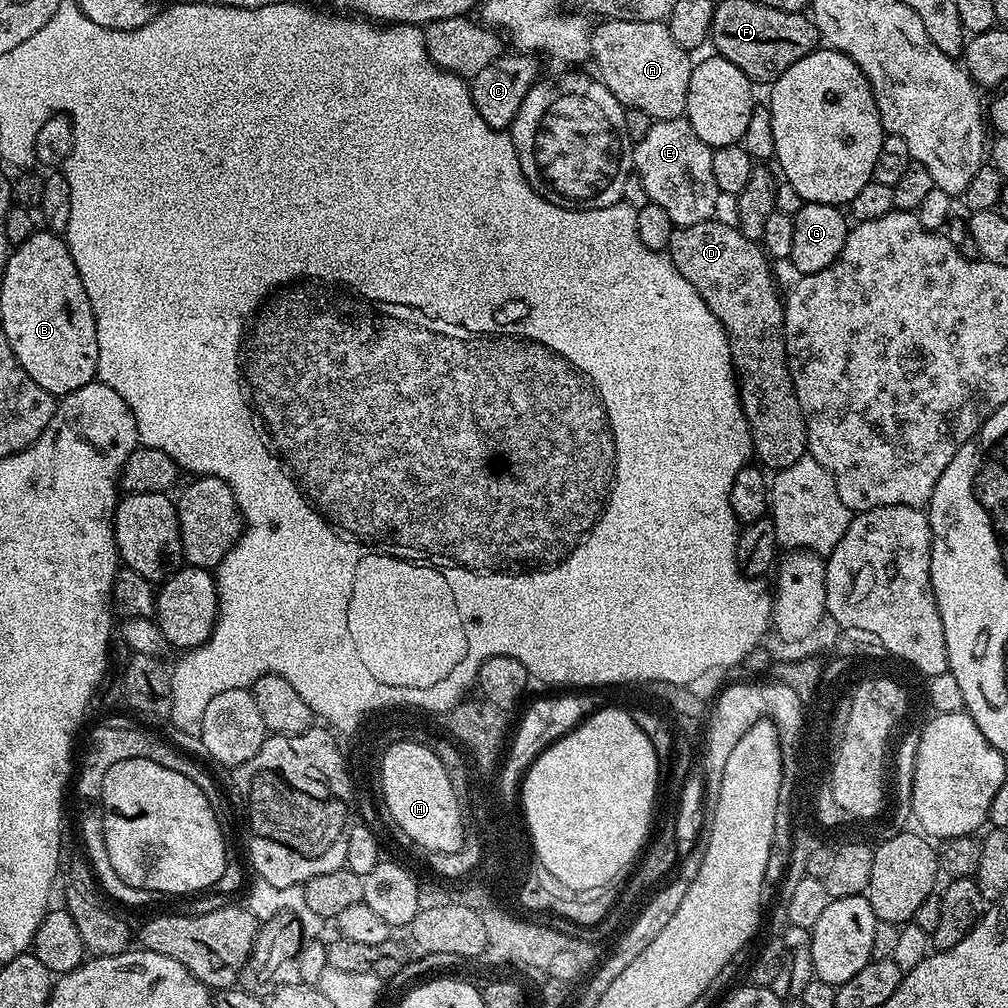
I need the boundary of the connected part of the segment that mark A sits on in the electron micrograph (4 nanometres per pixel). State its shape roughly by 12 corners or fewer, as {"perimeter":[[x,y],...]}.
{"perimeter":[[608,18],[591,63],[625,108],[685,115],[694,67],[667,23]]}

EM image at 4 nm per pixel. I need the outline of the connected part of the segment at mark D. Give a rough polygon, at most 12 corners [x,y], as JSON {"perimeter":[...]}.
{"perimeter":[[734,224],[666,254],[722,322],[755,459],[808,450],[769,257]]}

